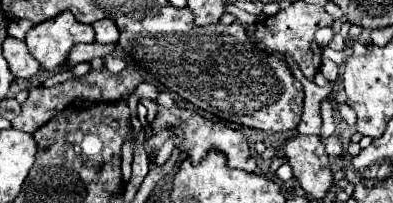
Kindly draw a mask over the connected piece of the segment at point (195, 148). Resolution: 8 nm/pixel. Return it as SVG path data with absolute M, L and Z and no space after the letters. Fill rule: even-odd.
M157 106L157 116L155 120L151 122L153 124L153 130L155 130L155 136L151 136L147 142L145 142L145 150L151 154L151 152L157 152L161 148L163 142L167 140L173 140L175 146L181 148L183 156L189 156L191 160L203 160L207 156L207 152L211 148L223 152L227 156L227 164L231 168L243 168L247 172L253 172L255 170L255 158L249 154L249 146L247 146L247 140L245 140L245 134L241 130L233 130L225 124L219 124L219 122L211 122L207 118L203 118L201 114L193 112L193 110L185 110L185 108L179 108L179 106L173 106L173 108L163 108L163 106ZM167 126L179 126L185 136L183 140L179 140L177 136L173 136Z

